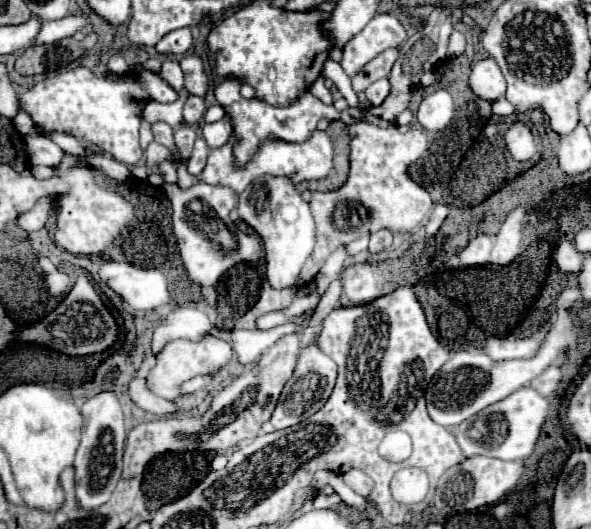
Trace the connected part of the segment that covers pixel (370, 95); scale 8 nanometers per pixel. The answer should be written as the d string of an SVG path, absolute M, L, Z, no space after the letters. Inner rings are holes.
M381 78L381 80L373 82L373 84L365 90L365 96L367 96L367 100L369 100L373 106L377 106L377 104L381 104L381 102L387 98L389 90L391 90L389 80L387 80L387 78Z

